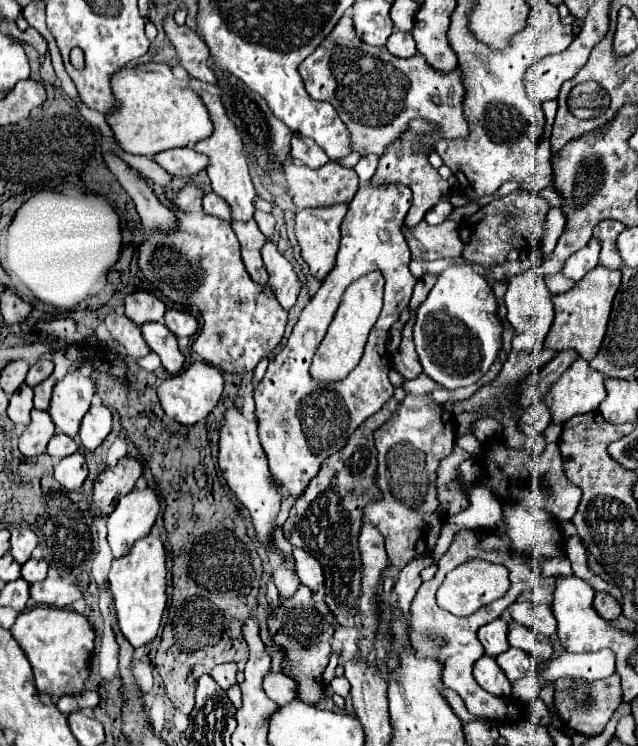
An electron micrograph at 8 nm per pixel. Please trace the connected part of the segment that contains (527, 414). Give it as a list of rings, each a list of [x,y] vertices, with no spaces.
[[[540,399],[534,401],[534,405],[530,405],[528,409],[524,409],[524,417],[520,419],[520,427],[526,435],[536,435],[542,429],[546,429],[550,423],[552,423],[550,407]]]

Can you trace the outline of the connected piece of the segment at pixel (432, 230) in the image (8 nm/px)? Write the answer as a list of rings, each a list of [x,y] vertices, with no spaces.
[[[422,221],[416,229],[404,229],[404,235],[414,259],[434,261],[444,257],[462,257],[464,251],[456,221],[444,221],[436,227]]]

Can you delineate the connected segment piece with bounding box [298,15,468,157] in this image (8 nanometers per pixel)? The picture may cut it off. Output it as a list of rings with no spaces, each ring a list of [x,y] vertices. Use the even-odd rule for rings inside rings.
[[[350,15],[338,21],[298,71],[310,97],[334,105],[350,131],[352,147],[360,155],[384,155],[390,143],[406,137],[414,119],[424,119],[434,125],[432,131],[416,135],[416,153],[430,149],[440,139],[468,137],[468,123],[462,115],[466,93],[462,71],[442,73],[432,69],[420,53],[412,59],[400,59],[392,57],[386,47],[368,47],[358,39]]]

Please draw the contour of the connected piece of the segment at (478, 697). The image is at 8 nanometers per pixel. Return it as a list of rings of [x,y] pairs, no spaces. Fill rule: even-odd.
[[[464,529],[464,531],[458,531],[454,535],[454,541],[450,545],[450,549],[440,557],[438,561],[438,571],[434,575],[434,579],[426,581],[420,585],[414,601],[412,601],[412,607],[410,607],[410,621],[408,621],[408,639],[412,643],[412,651],[416,653],[416,657],[432,657],[436,661],[442,663],[442,683],[450,689],[454,689],[466,703],[468,711],[472,715],[476,715],[478,719],[482,721],[490,721],[490,723],[496,723],[496,725],[502,725],[508,721],[518,721],[520,717],[524,717],[524,711],[520,711],[508,697],[492,697],[492,693],[484,693],[484,689],[480,689],[480,685],[476,685],[474,677],[472,677],[472,665],[476,659],[480,659],[484,655],[484,647],[480,645],[478,637],[476,637],[476,631],[490,623],[492,619],[500,617],[504,609],[508,609],[524,591],[530,591],[536,583],[536,577],[538,573],[534,569],[530,569],[520,555],[514,555],[514,553],[502,553],[502,551],[482,551],[476,547],[476,539],[480,537],[480,533],[476,531],[470,531],[470,529]],[[468,559],[484,559],[484,561],[490,561],[490,563],[500,563],[504,565],[508,571],[510,571],[510,589],[504,597],[496,599],[492,605],[486,605],[482,607],[480,611],[468,615],[468,617],[456,617],[444,609],[440,609],[436,605],[436,589],[440,587],[440,583],[444,581],[444,575],[458,567],[458,563],[464,563]]]

